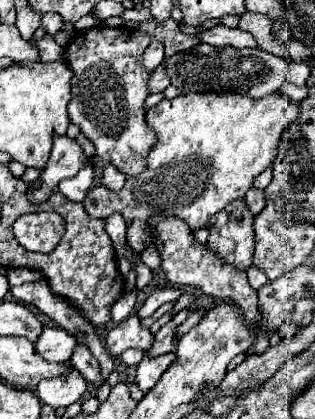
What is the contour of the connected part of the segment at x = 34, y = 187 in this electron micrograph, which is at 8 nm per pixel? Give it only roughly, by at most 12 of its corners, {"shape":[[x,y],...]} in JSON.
{"shape":[[56,135],[46,167],[28,183],[26,199],[36,205],[62,179],[90,159],[78,143]]}

